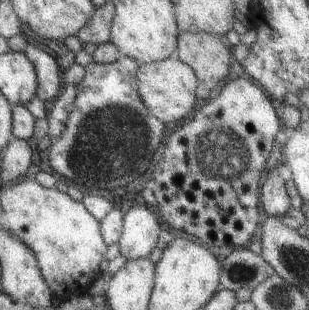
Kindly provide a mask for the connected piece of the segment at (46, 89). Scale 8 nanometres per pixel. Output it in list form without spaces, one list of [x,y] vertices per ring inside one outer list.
[[[28,41],[25,49],[21,52],[25,58],[33,65],[38,82],[35,97],[49,104],[60,92],[59,70],[55,65],[55,60],[35,47],[35,43]]]

